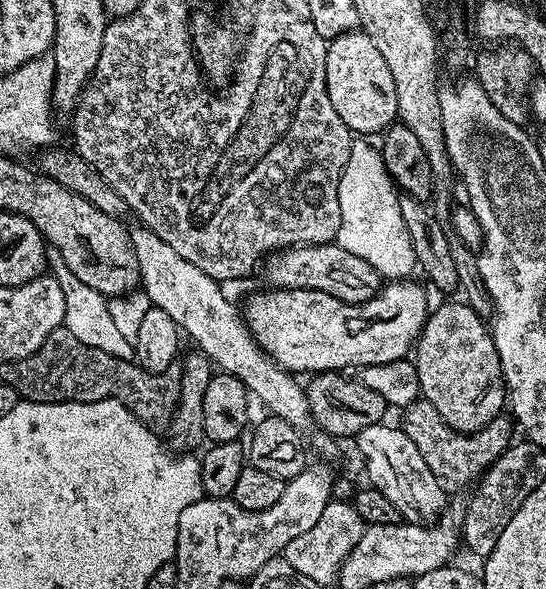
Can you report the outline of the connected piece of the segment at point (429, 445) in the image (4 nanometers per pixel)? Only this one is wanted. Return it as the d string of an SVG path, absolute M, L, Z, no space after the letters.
M422 399L414 401L412 405L406 406L402 413L403 433L409 435L409 439L413 439L417 451L421 451L425 463L429 463L429 471L433 471L433 475L448 491L459 489L462 485L470 486L476 479L482 478L487 472L488 465L492 465L513 441L513 436L511 437L513 421L507 415L495 417L476 433L459 433L453 427L449 427L449 423L441 419L441 415L437 415L437 407L433 407L433 403L428 401Z

